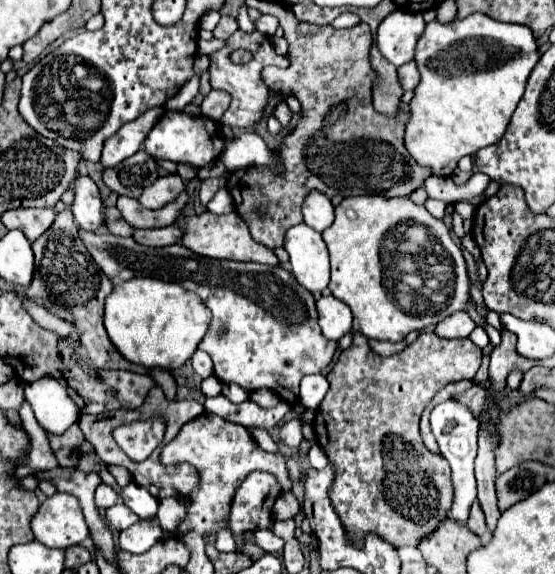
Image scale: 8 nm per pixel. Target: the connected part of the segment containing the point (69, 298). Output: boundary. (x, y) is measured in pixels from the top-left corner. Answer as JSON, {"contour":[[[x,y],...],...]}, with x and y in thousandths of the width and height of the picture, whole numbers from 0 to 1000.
{"contour":[[[128,366],[103,369],[103,380],[88,401],[92,404],[70,411],[70,418],[59,422],[63,481],[56,495],[45,502],[45,516],[74,526],[88,544],[132,564],[135,571],[150,575],[146,603],[175,645],[218,641],[218,645],[265,652],[268,645],[261,638],[247,638],[225,627],[193,589],[193,578],[186,568],[186,530],[189,530],[189,519],[200,512],[204,495],[186,477],[186,470],[171,460],[164,443],[153,436],[150,422],[139,415],[139,390],[132,383]]]}

